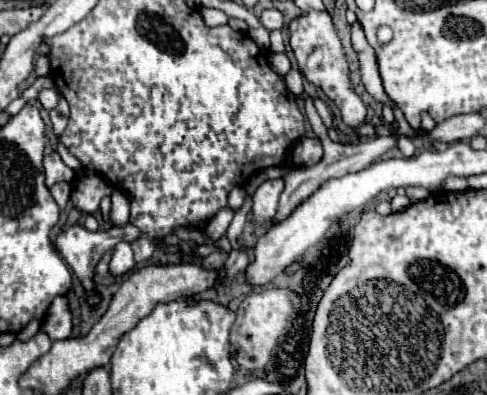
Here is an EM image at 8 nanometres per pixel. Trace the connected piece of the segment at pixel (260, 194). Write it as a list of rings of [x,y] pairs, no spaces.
[[[269,179],[257,187],[253,195],[253,219],[257,225],[265,225],[275,215],[283,187],[283,179]]]

